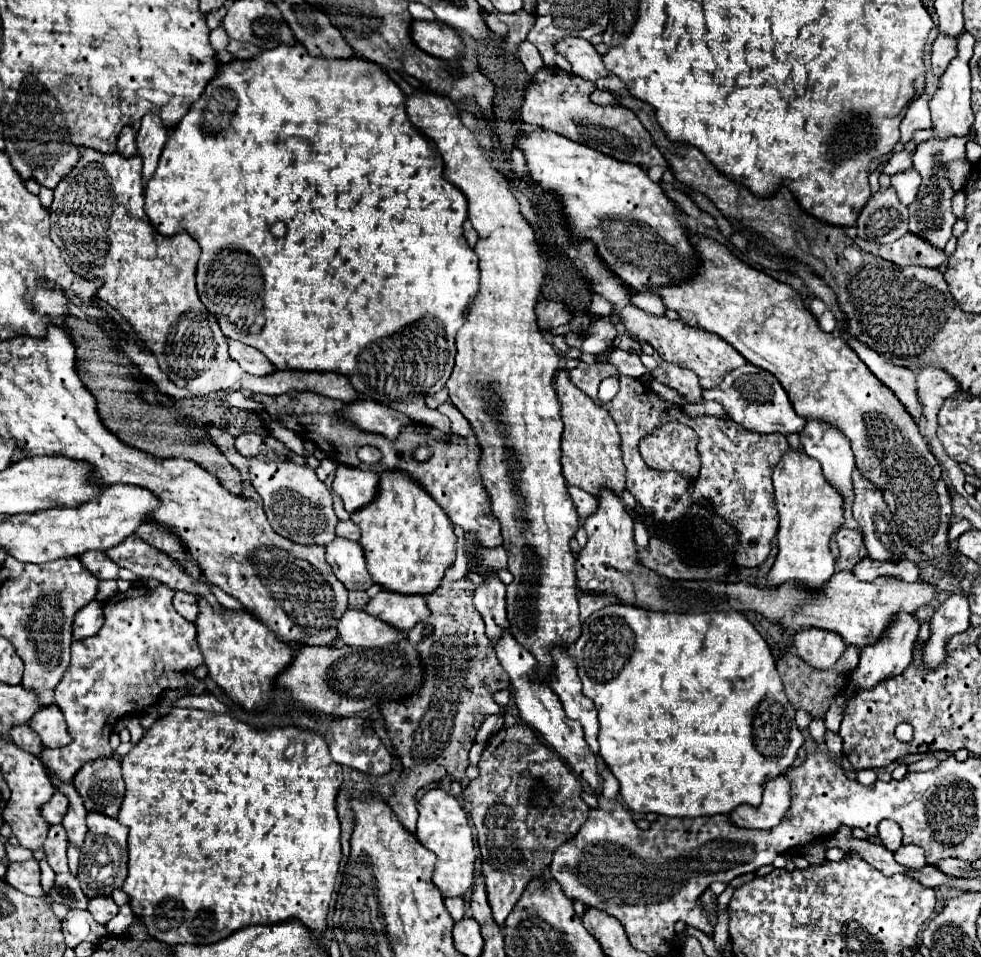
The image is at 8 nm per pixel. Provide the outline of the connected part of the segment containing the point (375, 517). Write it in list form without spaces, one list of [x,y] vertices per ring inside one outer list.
[[[381,473],[379,495],[371,505],[351,513],[351,521],[361,529],[359,545],[365,551],[367,571],[375,585],[401,595],[431,595],[455,561],[453,525],[441,507],[403,473]]]

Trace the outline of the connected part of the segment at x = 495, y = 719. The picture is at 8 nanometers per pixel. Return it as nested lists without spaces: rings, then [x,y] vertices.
[[[504,713],[494,714],[487,717],[483,722],[477,735],[475,737],[475,742],[485,743],[490,737],[502,729],[505,725]]]

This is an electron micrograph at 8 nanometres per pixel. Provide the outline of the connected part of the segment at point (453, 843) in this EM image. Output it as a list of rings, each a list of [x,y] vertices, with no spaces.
[[[431,789],[417,803],[417,811],[419,817],[415,835],[421,841],[421,845],[425,845],[429,851],[437,855],[433,883],[443,893],[443,897],[463,897],[473,887],[473,865],[475,865],[473,835],[463,807],[453,795],[445,793],[443,789]]]

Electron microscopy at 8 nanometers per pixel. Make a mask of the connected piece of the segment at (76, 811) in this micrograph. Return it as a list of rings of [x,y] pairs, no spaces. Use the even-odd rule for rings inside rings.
[[[51,779],[51,783],[53,783],[53,787],[57,791],[65,793],[67,799],[69,799],[69,809],[67,809],[67,815],[63,817],[63,823],[61,825],[67,831],[69,843],[81,847],[83,845],[83,839],[85,839],[85,833],[87,833],[87,827],[85,827],[87,809],[83,807],[83,801],[81,801],[79,793],[75,791],[73,783],[55,783],[55,779]]]

